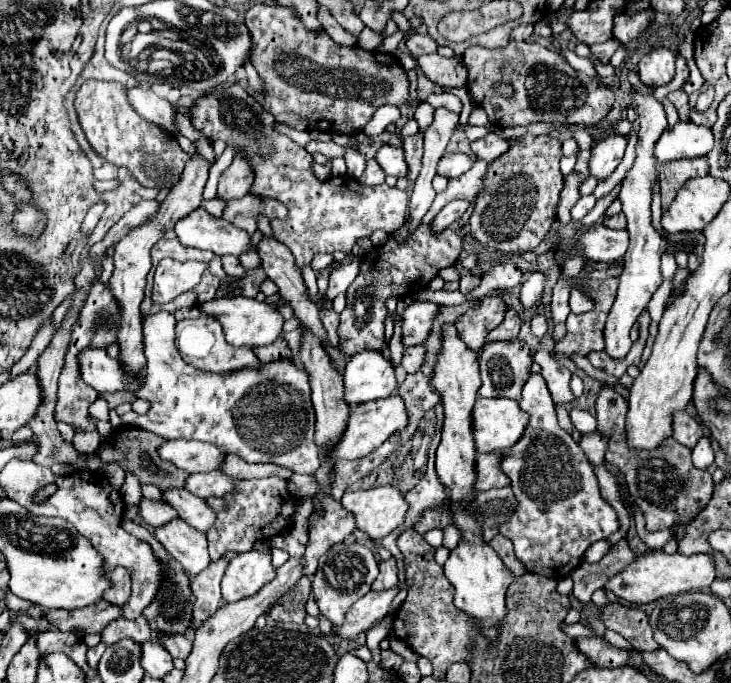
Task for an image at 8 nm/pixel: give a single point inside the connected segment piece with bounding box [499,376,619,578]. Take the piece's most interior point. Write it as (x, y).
(560, 513)

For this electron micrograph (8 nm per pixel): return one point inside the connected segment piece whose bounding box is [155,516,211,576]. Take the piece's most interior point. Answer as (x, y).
(184, 543)

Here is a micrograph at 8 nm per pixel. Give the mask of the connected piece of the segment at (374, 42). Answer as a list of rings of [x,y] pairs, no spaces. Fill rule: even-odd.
[[[365,26],[359,35],[357,44],[367,51],[377,51],[383,39],[383,34],[377,34]]]

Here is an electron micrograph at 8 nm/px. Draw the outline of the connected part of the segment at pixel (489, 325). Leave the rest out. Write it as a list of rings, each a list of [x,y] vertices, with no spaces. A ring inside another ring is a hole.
[[[495,296],[481,298],[455,322],[459,330],[459,338],[471,350],[481,350],[487,334],[503,322],[505,312],[507,312],[507,304],[503,300],[497,300]]]

